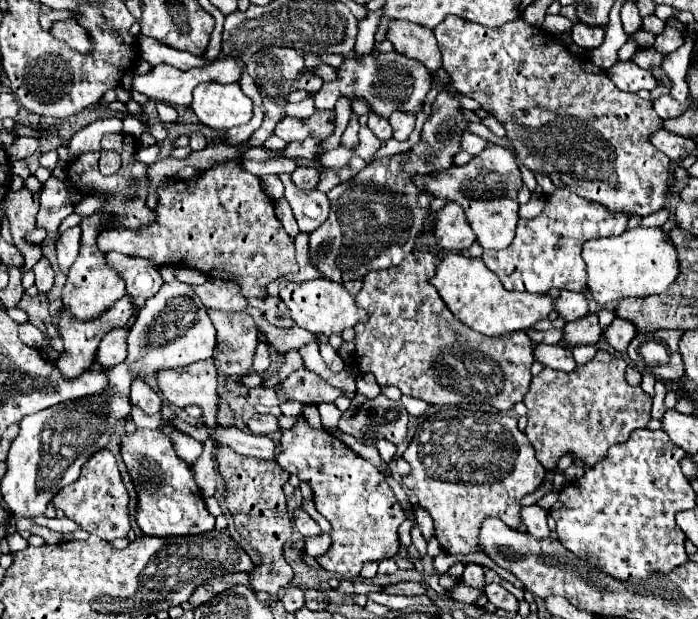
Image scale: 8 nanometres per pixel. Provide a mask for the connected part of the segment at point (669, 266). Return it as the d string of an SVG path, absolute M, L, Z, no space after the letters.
M634 227L618 237L602 237L584 243L582 259L588 265L588 289L598 303L624 297L648 297L664 293L680 275L680 261L670 235L660 227Z

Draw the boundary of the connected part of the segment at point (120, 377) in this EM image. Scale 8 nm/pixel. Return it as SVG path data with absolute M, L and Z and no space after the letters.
M174 279L172 283L164 283L160 291L144 303L144 307L136 313L136 321L130 327L128 333L128 355L126 361L104 369L108 377L108 391L104 395L88 395L88 399L72 399L68 403L60 403L56 407L48 407L44 411L38 411L34 415L28 415L20 421L20 433L10 445L10 453L6 459L8 471L2 477L2 497L6 505L10 507L14 517L34 517L42 515L46 511L46 505L52 501L52 497L66 485L72 485L78 475L82 465L100 449L104 449L110 439L112 431L120 421L126 421L130 417L130 383L132 379L156 379L158 371L164 369L176 369L184 367L202 359L210 359L216 347L216 331L212 327L212 321L208 317L208 309L200 302L200 297L196 295L194 287L188 283L180 283Z

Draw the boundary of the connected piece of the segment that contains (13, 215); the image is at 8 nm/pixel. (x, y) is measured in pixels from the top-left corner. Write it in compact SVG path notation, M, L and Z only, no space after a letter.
M20 189L16 193L8 193L8 221L14 247L24 255L24 267L32 269L42 257L42 247L26 239L26 233L36 229L36 213L38 213L38 193Z

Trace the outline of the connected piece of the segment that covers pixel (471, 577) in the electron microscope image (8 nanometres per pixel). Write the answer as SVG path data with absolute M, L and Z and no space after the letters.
M468 563L464 573L462 573L462 579L466 585L474 587L474 589L484 589L486 587L486 575L484 575L484 567L476 565L476 563Z

